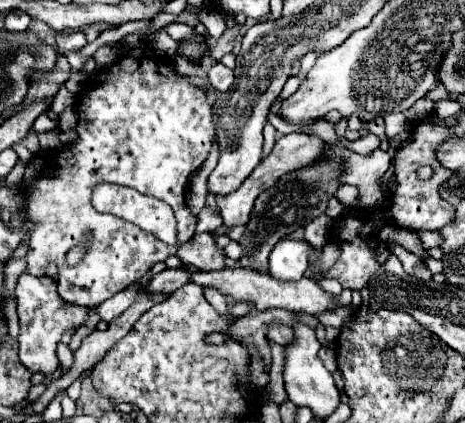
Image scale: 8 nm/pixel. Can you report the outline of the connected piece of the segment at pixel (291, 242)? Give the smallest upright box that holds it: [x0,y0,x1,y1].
[268,239,310,281]

